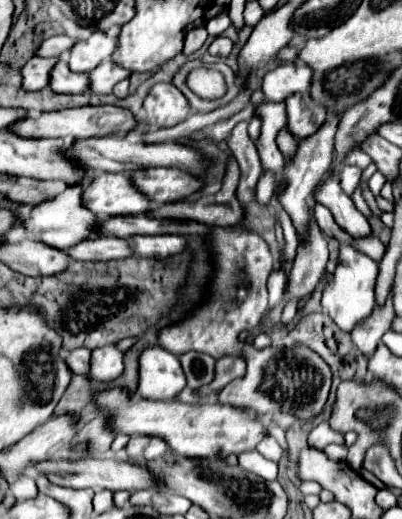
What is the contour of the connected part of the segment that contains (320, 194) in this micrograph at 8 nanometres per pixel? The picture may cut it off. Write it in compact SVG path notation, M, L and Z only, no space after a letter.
M330 169L326 173L326 177L322 179L322 183L316 185L314 199L318 203L322 203L324 207L328 207L330 213L334 215L336 223L340 227L344 227L352 237L370 235L370 225L368 225L366 217L354 207L352 199L346 193L342 193L338 177L340 177L340 171Z

